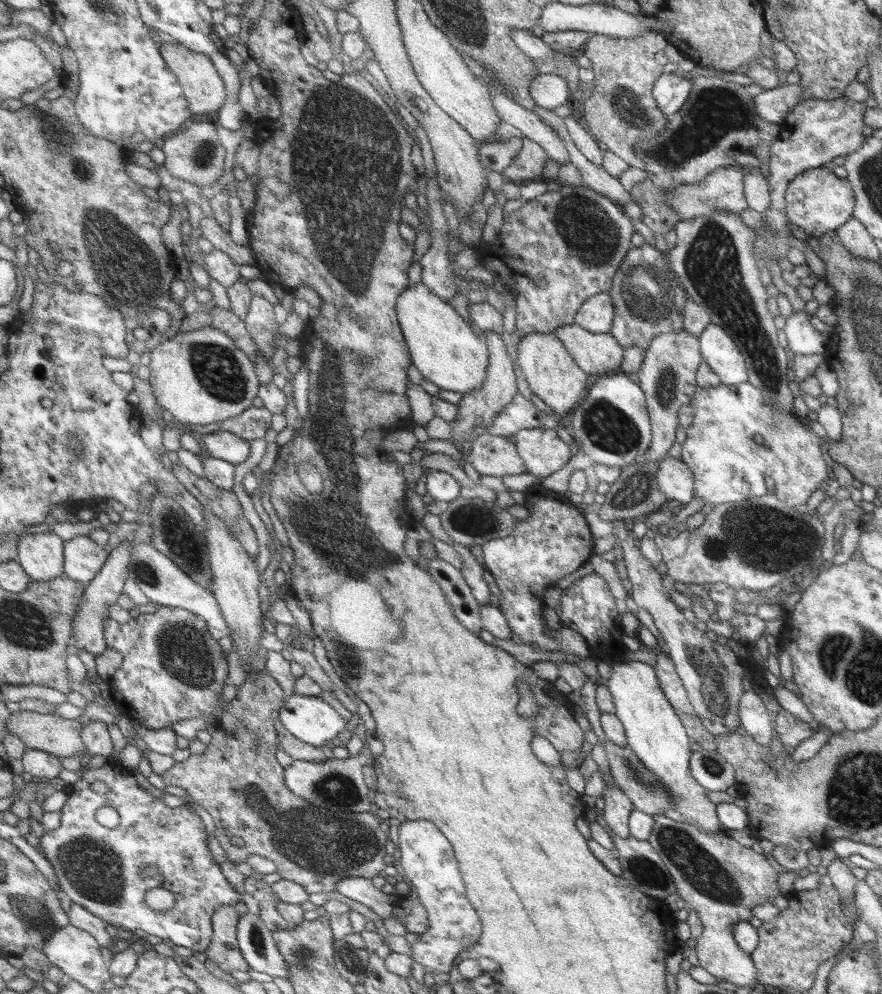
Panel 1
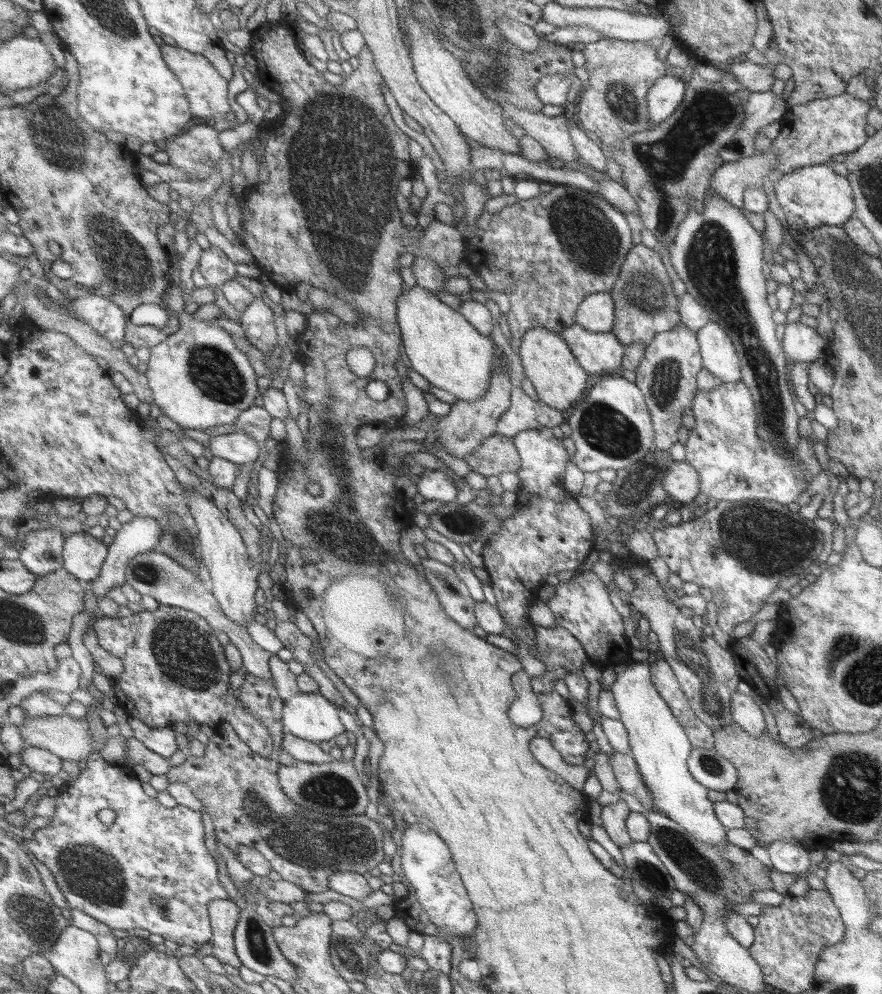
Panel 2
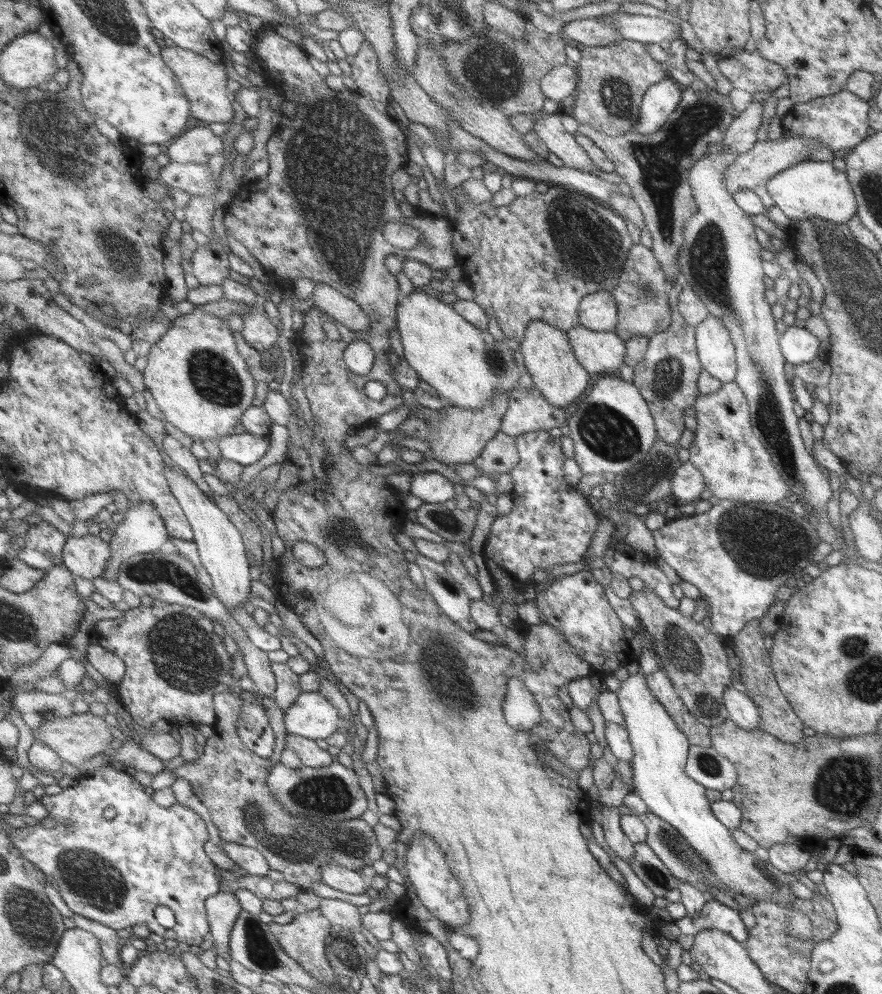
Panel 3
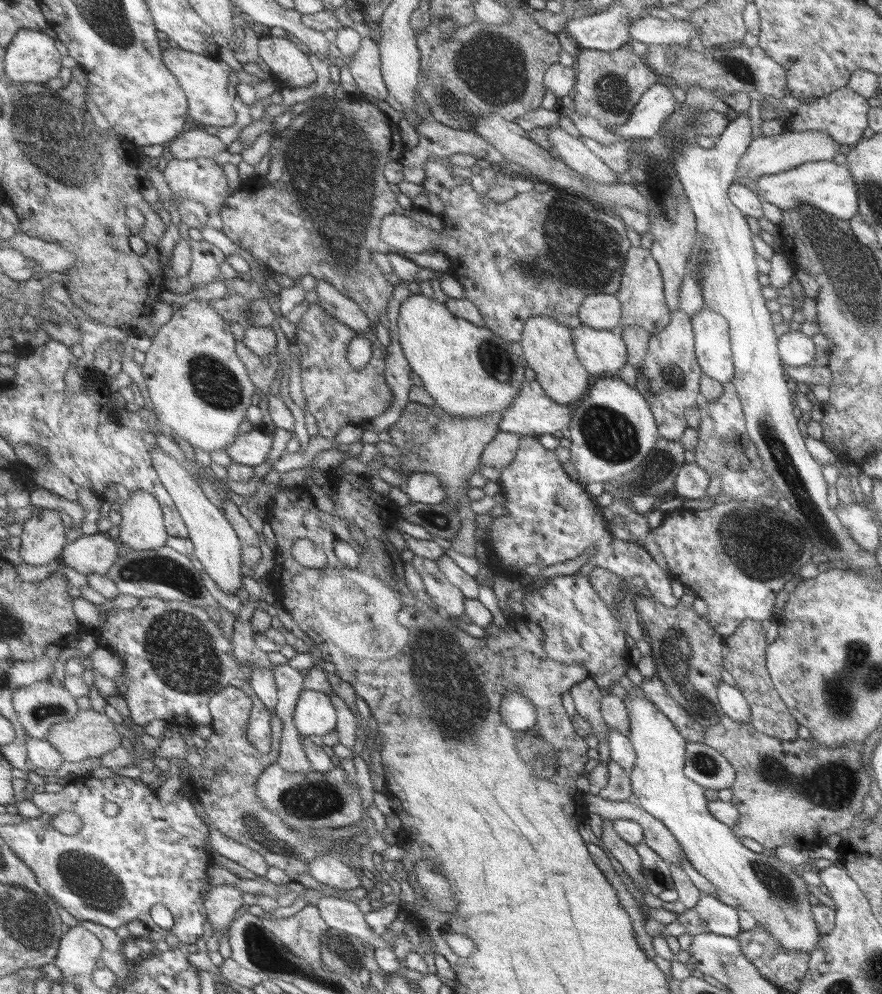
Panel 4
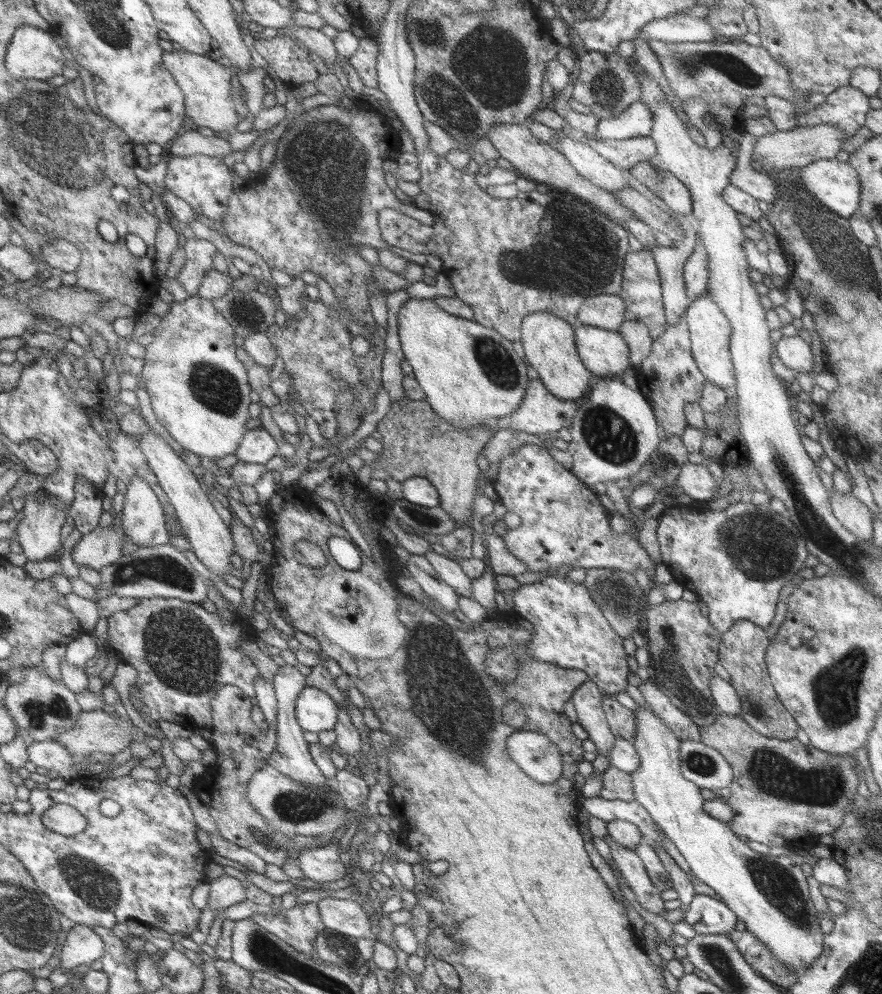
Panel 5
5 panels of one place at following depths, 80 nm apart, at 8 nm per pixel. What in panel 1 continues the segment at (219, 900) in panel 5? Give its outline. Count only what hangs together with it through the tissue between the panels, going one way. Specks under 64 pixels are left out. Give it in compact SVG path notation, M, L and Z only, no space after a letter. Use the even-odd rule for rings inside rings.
M233 906L219 907L212 920L214 934L206 951L206 959L225 972L235 972L235 970L248 972L251 968L237 944L240 922L237 910Z

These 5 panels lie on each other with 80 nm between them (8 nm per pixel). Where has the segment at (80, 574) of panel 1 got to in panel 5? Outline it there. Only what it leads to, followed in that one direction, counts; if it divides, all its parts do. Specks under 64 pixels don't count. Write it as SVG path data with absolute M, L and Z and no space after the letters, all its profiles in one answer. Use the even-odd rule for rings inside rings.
M112 525L107 528L99 526L93 533L83 536L81 542L73 548L72 557L79 566L100 571L124 556L122 545L128 541L123 526L117 530Z

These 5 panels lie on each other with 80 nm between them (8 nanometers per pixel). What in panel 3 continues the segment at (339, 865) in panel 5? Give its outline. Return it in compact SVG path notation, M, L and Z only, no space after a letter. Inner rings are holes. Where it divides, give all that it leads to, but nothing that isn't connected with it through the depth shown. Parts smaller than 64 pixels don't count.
M325 865L321 868L321 880L330 888L346 894L361 895L367 893L367 884L359 871L338 865Z

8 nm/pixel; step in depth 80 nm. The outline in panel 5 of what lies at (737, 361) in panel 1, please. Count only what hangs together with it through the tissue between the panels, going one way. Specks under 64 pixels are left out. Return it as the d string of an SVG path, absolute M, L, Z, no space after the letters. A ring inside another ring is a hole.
M706 293L693 302L689 302L683 314L689 333L690 353L704 380L724 390L732 389L735 380L732 375L732 362L728 351L730 328L727 319L721 314L717 306L709 300Z

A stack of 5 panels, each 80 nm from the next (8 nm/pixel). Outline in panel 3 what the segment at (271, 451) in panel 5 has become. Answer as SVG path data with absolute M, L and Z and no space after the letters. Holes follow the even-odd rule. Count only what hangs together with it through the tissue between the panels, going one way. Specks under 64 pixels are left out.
M243 432L243 434L225 436L217 444L222 459L237 462L245 467L264 458L272 442L268 437Z

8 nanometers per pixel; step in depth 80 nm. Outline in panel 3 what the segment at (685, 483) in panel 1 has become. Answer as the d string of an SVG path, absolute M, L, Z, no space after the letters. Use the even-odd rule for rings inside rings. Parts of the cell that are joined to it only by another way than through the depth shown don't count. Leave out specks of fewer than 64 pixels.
M688 461L675 468L669 481L670 493L676 498L677 504L689 503L698 499L704 489L703 477Z

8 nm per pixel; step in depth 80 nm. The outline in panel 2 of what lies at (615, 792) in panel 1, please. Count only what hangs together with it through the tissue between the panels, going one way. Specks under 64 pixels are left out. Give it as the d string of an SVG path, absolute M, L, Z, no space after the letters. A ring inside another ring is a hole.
M621 798L601 807L601 826L607 833L607 836L615 844L618 844L620 848L632 841L625 830L625 818L627 818L629 813L627 805Z

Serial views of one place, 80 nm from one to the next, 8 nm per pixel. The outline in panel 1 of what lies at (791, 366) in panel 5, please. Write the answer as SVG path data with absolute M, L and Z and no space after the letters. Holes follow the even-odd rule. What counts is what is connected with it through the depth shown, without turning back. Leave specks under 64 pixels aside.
M805 311L792 312L782 328L791 355L816 355L825 350L827 334L815 330L809 323L810 314Z

